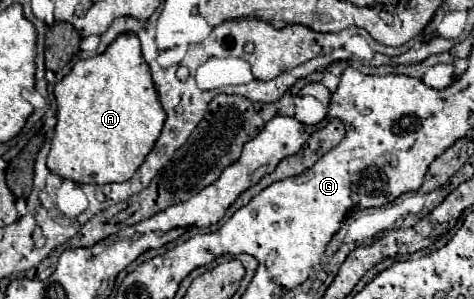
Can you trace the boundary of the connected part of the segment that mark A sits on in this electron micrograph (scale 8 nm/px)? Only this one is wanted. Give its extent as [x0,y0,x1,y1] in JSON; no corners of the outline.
[46,33,166,185]

